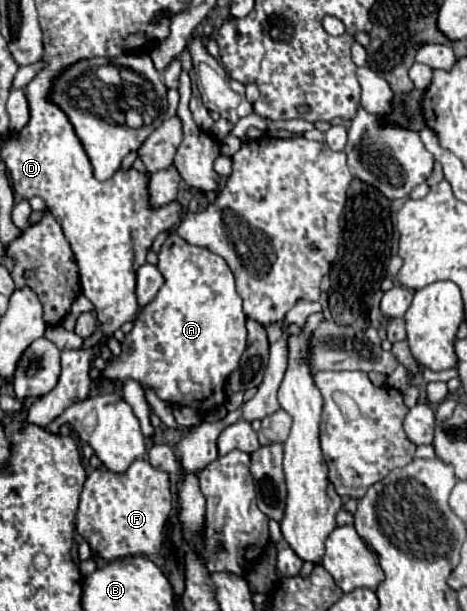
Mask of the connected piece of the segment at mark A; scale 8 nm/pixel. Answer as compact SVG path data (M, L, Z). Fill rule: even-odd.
M176 233L168 235L158 259L158 271L164 275L164 285L160 287L156 299L148 303L134 319L134 329L122 341L124 351L118 357L110 357L100 375L112 383L126 383L128 379L134 379L144 389L150 387L170 405L186 405L194 411L202 409L202 413L206 413L224 405L224 383L238 367L246 349L246 315L242 311L242 299L236 293L234 275L226 261L204 247L186 243Z

